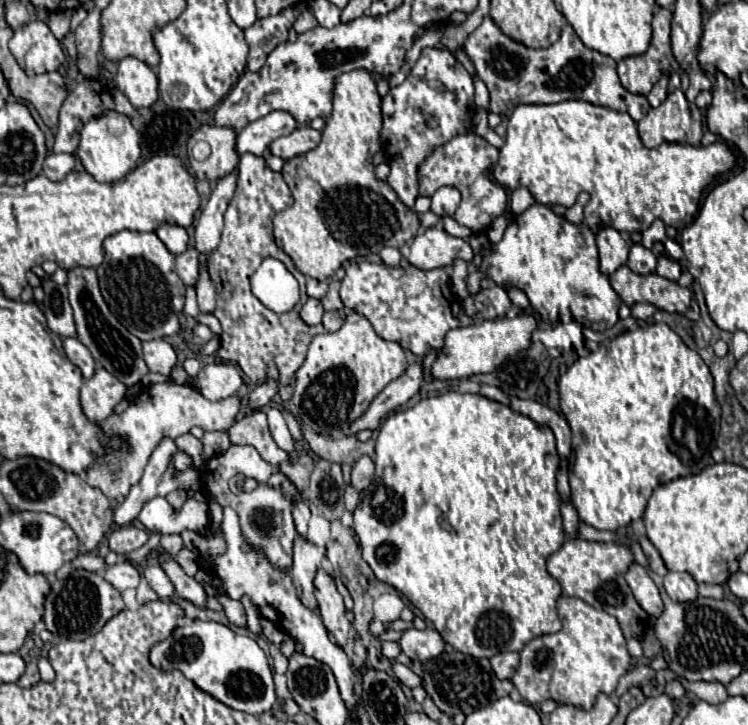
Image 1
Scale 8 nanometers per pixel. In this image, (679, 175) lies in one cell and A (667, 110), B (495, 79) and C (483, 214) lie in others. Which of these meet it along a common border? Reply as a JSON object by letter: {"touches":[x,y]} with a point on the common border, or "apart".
{"A":{"touches":[662,142]},"B":{"touches":[578,99]},"C":{"touches":[492,177]}}

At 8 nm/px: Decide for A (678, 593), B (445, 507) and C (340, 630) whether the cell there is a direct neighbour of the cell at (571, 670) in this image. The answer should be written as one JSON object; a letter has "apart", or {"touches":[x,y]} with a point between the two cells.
{"A":"apart","B":{"touches":[549,633]},"C":"apart"}

